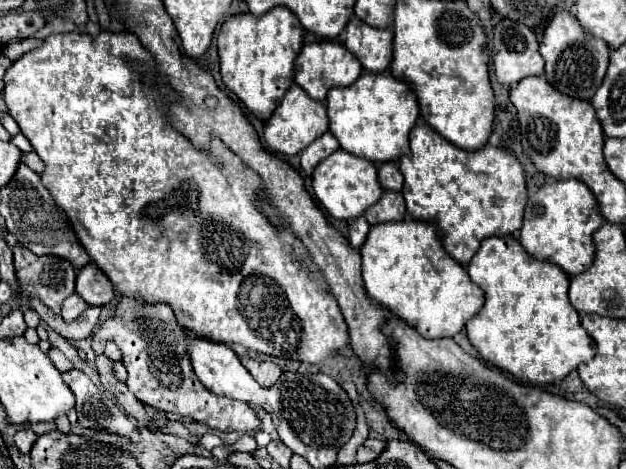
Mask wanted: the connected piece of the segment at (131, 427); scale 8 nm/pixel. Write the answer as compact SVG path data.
M71 369L63 373L63 381L69 385L77 399L77 415L83 427L107 429L111 433L119 433L129 437L131 441L139 441L137 421L121 411L117 403L113 403L101 389L93 385L93 381L79 369Z

